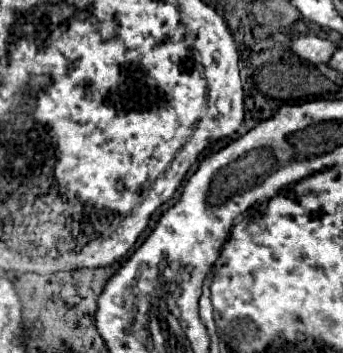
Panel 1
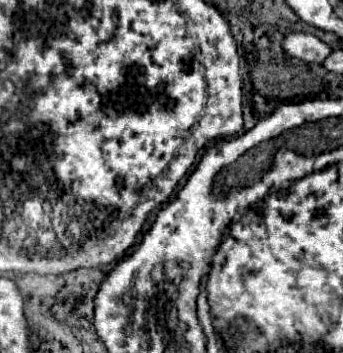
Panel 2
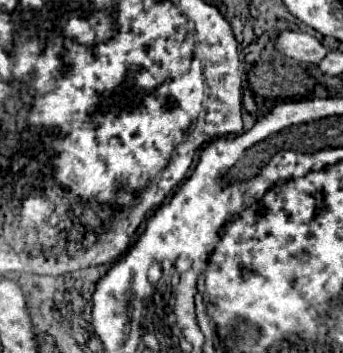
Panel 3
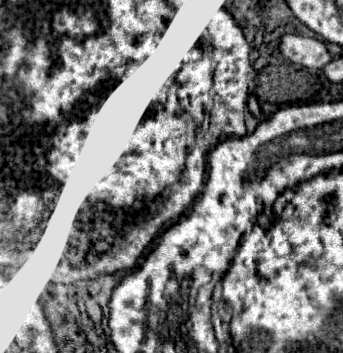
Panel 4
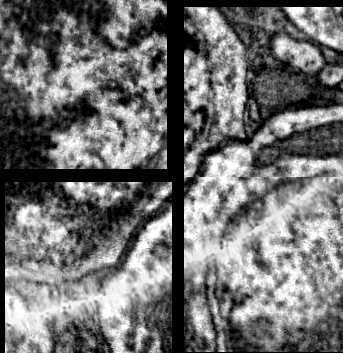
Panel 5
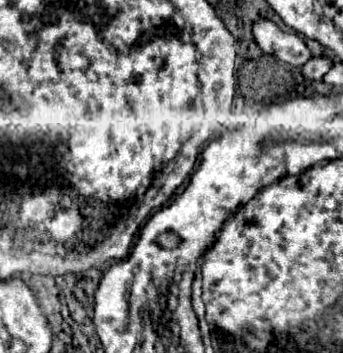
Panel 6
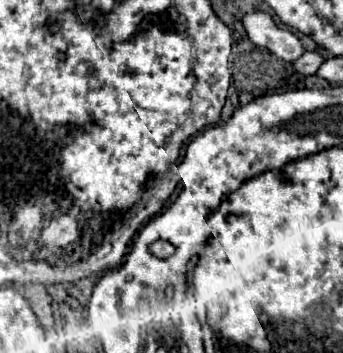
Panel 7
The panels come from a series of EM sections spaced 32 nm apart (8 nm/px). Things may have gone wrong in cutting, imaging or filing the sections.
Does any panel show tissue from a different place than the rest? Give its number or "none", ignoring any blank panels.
none

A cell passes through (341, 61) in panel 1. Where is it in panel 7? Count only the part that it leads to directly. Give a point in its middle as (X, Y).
(308, 64)

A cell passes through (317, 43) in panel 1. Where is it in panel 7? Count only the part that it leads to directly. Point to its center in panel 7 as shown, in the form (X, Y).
(262, 31)

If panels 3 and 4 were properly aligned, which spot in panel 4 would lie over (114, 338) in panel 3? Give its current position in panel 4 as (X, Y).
(132, 348)

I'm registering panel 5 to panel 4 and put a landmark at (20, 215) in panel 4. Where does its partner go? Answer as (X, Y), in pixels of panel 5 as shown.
(25, 226)

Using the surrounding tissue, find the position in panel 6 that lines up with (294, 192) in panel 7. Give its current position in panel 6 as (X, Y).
(309, 198)

